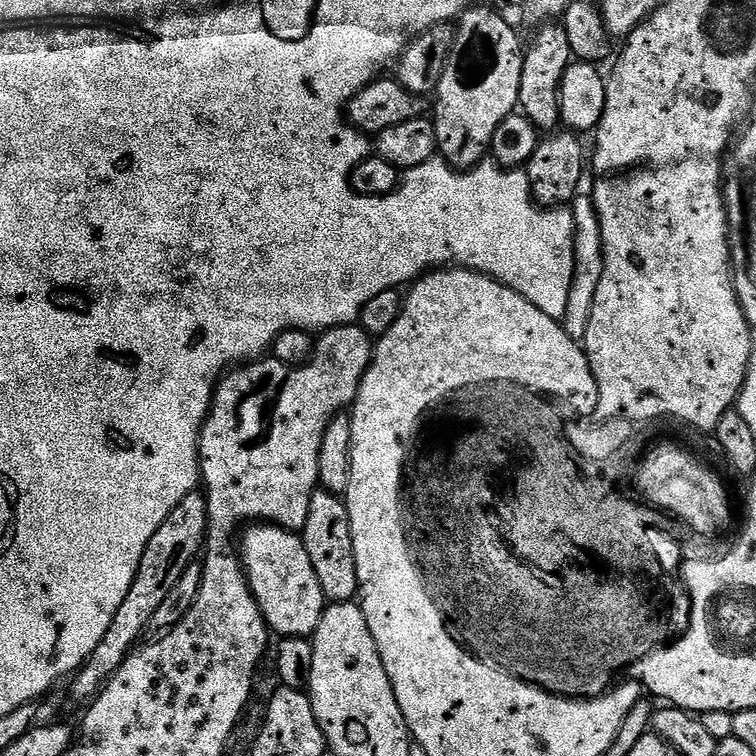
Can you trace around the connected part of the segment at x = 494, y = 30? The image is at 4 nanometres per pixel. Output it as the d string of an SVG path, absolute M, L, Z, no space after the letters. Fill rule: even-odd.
M469 7L459 17L456 37L442 78L438 82L436 99L436 151L439 159L451 168L471 170L489 155L494 130L510 113L517 111L522 86L522 40L491 7Z

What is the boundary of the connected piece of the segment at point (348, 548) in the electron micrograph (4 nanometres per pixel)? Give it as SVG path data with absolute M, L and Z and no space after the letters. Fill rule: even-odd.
M317 490L310 498L310 514L306 514L302 539L306 554L310 554L310 562L314 565L314 574L318 574L318 586L322 586L325 601L333 604L355 601L360 587L347 503L335 493Z

